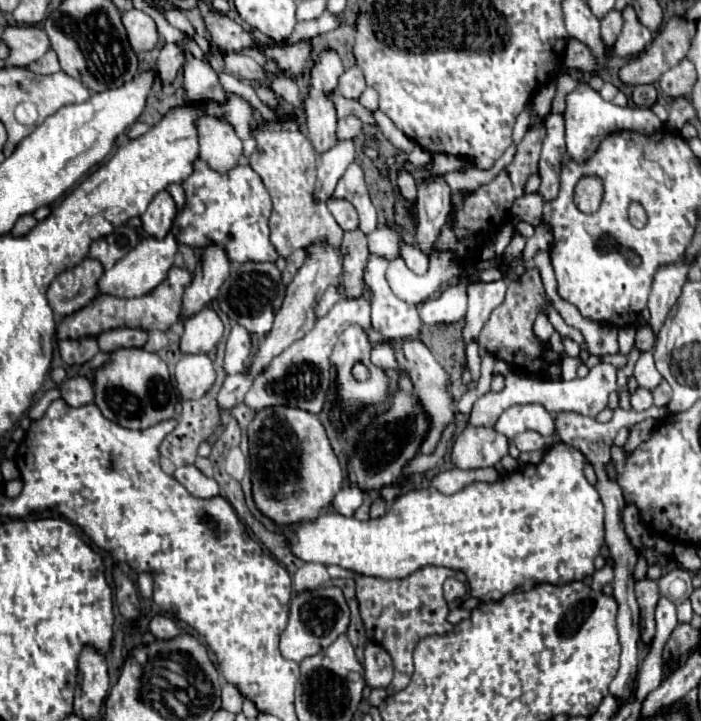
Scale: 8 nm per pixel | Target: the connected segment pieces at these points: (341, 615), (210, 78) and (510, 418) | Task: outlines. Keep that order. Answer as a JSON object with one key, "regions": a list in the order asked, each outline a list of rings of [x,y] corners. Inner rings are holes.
{"regions":[[[[318,587],[314,591],[298,593],[290,603],[290,621],[280,637],[280,653],[284,659],[300,663],[316,655],[324,645],[334,643],[334,637],[346,633],[350,623],[350,609],[340,587]]],[[[190,53],[184,63],[184,89],[186,99],[226,99],[226,91],[222,89],[216,71]]],[[[514,405],[500,415],[494,429],[502,431],[508,439],[526,429],[532,429],[542,437],[554,437],[556,417],[542,405]]]]}

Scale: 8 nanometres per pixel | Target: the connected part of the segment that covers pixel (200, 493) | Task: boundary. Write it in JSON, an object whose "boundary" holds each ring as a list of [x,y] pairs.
{"boundary":[[[194,465],[188,467],[178,467],[174,473],[174,479],[186,487],[186,491],[198,499],[212,499],[220,495],[218,483],[214,479],[204,477]]]}

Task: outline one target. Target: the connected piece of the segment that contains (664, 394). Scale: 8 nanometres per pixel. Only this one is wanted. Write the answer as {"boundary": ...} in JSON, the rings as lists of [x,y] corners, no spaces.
{"boundary":[[[662,381],[652,393],[654,393],[654,405],[656,407],[666,407],[670,397],[672,397],[672,389],[670,389],[670,385],[666,381]]]}

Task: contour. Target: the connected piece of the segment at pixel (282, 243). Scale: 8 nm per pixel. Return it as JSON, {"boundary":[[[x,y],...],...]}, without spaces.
{"boundary":[[[258,129],[254,133],[256,137],[256,151],[250,155],[250,167],[262,177],[266,191],[272,197],[272,215],[270,215],[270,241],[280,257],[288,257],[292,251],[300,247],[310,247],[314,243],[328,243],[332,247],[340,247],[344,231],[338,227],[336,219],[328,211],[326,203],[314,199],[316,189],[316,151],[308,137],[302,135],[298,129]]]}

